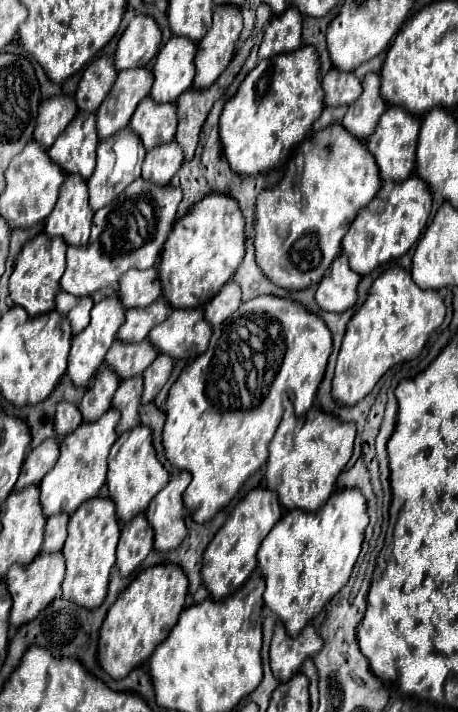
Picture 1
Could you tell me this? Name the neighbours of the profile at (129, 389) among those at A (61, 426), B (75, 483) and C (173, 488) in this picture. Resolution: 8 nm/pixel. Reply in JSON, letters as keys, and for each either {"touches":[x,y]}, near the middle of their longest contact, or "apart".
{"A":"apart","B":{"touches":[119,418]},"C":"apart"}

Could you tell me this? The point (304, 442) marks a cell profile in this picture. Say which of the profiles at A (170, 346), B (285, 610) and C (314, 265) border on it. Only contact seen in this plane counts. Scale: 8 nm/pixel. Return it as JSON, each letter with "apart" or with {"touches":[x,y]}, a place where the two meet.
{"A":"apart","B":{"touches":[312,510]},"C":"apart"}

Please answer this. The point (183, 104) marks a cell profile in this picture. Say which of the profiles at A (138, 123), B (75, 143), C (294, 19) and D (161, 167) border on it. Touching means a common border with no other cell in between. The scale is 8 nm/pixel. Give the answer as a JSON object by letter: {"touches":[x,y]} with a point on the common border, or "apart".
{"A":{"touches":[177,120]},"B":"apart","C":{"touches":[268,21]},"D":{"touches":[181,148]}}

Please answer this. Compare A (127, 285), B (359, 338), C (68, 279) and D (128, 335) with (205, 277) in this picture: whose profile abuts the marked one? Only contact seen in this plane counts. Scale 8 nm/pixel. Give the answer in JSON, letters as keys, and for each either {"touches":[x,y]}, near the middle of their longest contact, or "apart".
{"A":{"touches":[160,280]},"B":"apart","C":{"touches":[165,242]},"D":{"touches":[167,301]}}

